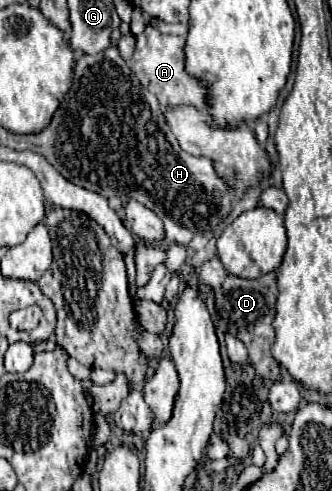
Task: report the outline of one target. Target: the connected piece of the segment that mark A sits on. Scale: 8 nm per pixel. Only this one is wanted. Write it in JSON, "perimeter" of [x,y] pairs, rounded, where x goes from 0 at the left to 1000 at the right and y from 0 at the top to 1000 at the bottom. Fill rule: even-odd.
{"perimeter":[[[443,53],[413,73],[407,106],[401,106],[401,118],[383,126],[383,134],[419,159],[419,167],[473,196],[473,204],[491,220],[503,220],[503,216],[515,216],[515,220],[587,216],[599,224],[630,220],[630,196],[636,196],[630,167],[587,159],[587,155],[563,151],[563,143],[557,143],[557,77],[551,73],[479,69],[473,57]]]}

